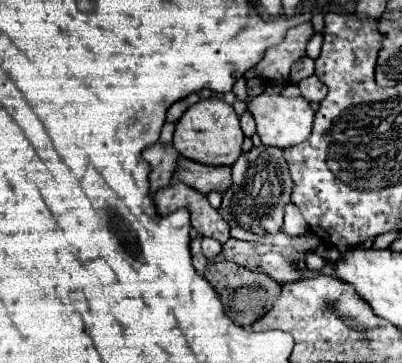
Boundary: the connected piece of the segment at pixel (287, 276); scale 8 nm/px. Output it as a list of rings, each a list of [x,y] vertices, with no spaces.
[[[270,252],[270,254],[264,254],[262,256],[262,270],[274,278],[278,284],[286,284],[286,282],[294,282],[294,280],[302,280],[304,276],[300,274],[298,266],[290,260],[290,258],[284,258],[282,254],[276,254],[276,252]]]

